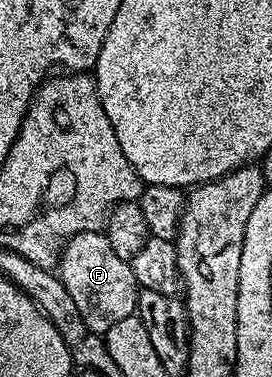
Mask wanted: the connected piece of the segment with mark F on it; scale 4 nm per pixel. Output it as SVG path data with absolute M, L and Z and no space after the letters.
M91 230L76 234L64 243L58 263L58 273L66 292L78 304L82 320L98 335L104 335L118 320L136 312L138 287L132 271L131 261L120 258L114 248L110 248L107 233Z

